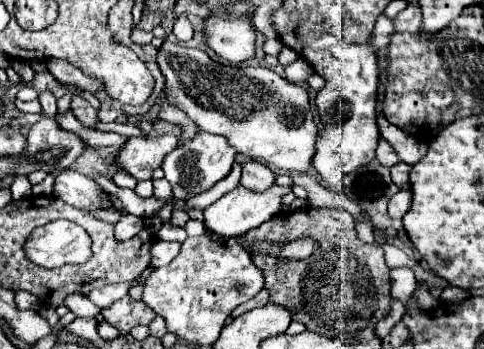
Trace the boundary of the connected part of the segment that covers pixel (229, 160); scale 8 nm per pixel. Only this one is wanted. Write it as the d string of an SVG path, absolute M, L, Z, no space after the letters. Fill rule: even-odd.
M199 131L193 139L177 145L165 159L161 169L165 171L165 179L173 187L173 199L175 201L187 201L207 189L211 189L217 181L227 177L231 173L231 167L235 163L237 151L231 149L227 137L219 135L209 135Z

